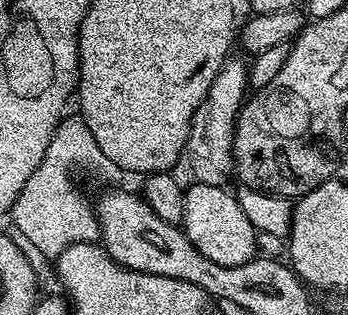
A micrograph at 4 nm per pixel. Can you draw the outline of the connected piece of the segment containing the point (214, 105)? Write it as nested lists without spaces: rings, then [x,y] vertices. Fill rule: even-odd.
[[[231,56],[220,68],[207,96],[192,115],[191,130],[185,143],[184,157],[196,183],[207,186],[228,187],[235,174],[233,156],[234,130],[237,128],[238,114],[245,103],[249,87],[247,82],[248,65]]]

